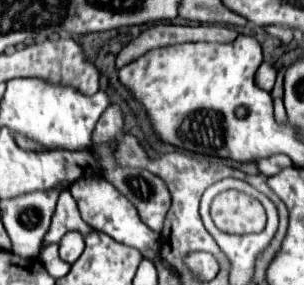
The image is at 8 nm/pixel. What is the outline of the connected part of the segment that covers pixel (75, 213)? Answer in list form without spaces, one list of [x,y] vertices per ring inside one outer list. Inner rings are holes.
[[[61,192],[53,220],[51,220],[51,228],[43,240],[43,246],[51,244],[51,242],[59,242],[61,236],[67,234],[69,230],[79,230],[79,232],[87,234],[89,224],[85,224],[85,220],[79,216],[79,210],[75,206],[75,198],[71,196],[71,192]]]

